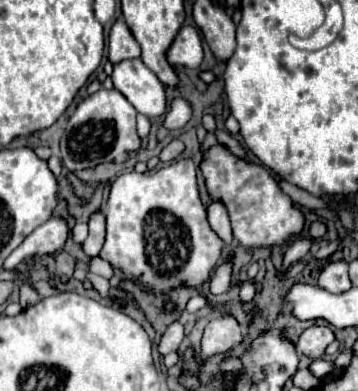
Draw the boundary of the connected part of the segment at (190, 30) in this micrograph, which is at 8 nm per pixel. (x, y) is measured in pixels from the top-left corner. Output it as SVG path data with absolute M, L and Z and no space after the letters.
M182 26L180 32L176 34L176 38L172 40L172 44L170 44L168 52L166 52L166 58L168 58L168 62L172 66L182 64L186 68L198 68L200 62L202 62L202 38L200 38L198 30L194 26Z

